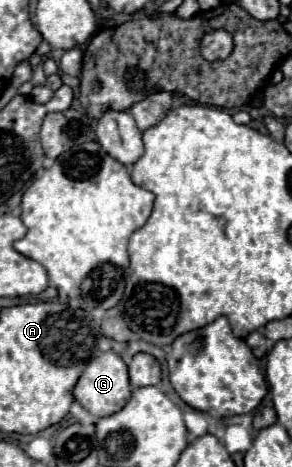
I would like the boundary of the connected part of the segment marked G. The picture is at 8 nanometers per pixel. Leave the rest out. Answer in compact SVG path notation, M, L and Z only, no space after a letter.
M113 351L101 353L99 357L89 361L87 371L83 371L83 375L79 377L79 381L73 389L73 395L95 417L107 417L107 415L117 413L119 409L125 407L127 399L131 397L131 385L127 379L127 365Z

